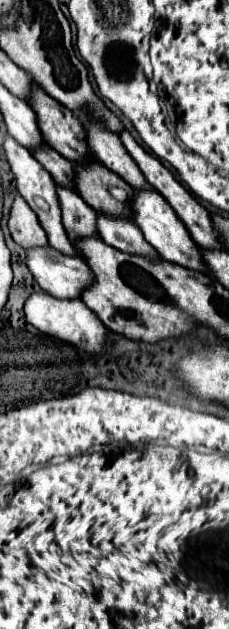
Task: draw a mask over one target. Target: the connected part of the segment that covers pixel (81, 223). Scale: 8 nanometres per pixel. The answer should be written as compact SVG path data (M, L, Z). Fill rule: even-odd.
M57 184L57 196L59 196L63 224L69 238L75 240L81 236L95 236L97 234L95 210L91 210L73 188Z

